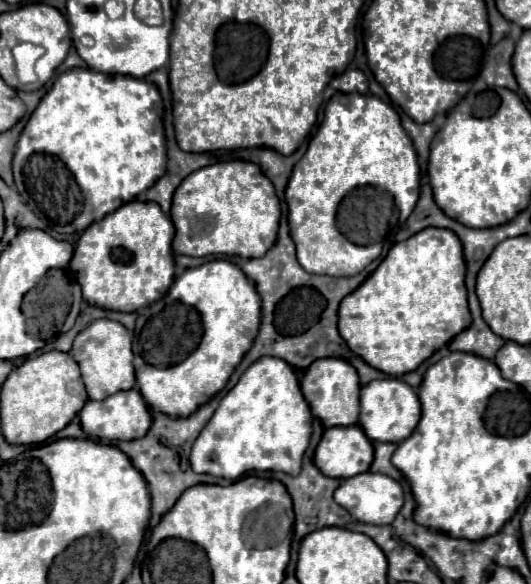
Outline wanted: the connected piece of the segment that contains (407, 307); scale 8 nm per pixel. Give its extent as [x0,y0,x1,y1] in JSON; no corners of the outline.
[338,227,472,377]

